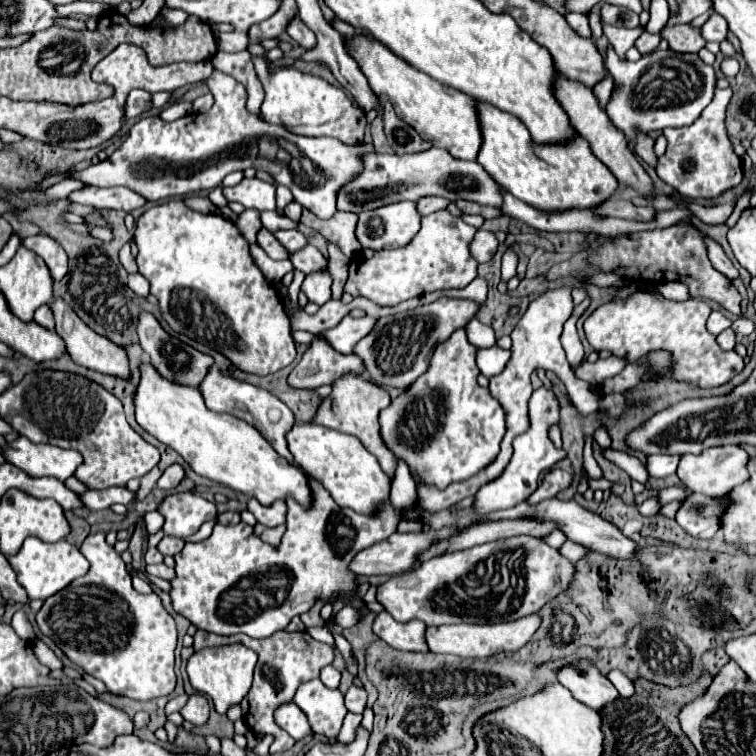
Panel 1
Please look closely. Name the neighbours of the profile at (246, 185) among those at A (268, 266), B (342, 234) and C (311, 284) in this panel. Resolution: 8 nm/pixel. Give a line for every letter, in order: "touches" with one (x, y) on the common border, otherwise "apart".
A: apart
B: apart
C: apart

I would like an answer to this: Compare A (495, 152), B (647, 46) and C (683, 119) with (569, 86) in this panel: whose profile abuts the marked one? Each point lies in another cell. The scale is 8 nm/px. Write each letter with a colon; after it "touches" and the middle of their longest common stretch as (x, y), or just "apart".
A: touches (597, 157)
B: apart
C: touches (615, 126)

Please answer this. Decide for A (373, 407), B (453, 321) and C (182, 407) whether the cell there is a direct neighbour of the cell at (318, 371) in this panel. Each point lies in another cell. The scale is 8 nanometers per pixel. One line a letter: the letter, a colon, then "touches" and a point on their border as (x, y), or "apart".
A: touches (348, 375)
B: touches (363, 361)
C: apart

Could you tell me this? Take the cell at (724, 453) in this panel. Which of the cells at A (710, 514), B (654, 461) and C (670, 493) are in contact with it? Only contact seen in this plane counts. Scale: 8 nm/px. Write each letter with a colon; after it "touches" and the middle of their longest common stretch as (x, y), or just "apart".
A: touches (709, 494)
B: touches (678, 463)
C: touches (688, 489)

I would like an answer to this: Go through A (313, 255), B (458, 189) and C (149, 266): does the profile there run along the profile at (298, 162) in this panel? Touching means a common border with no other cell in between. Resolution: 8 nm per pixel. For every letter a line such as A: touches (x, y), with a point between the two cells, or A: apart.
A: apart
B: touches (350, 178)
C: touches (168, 199)

